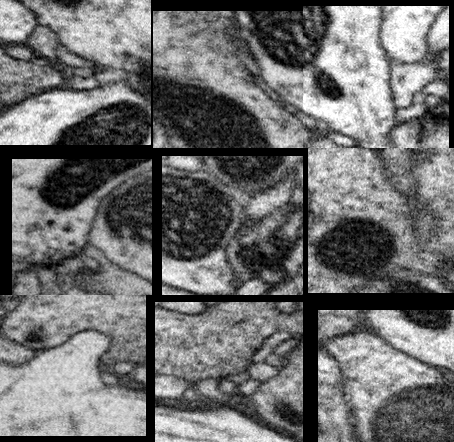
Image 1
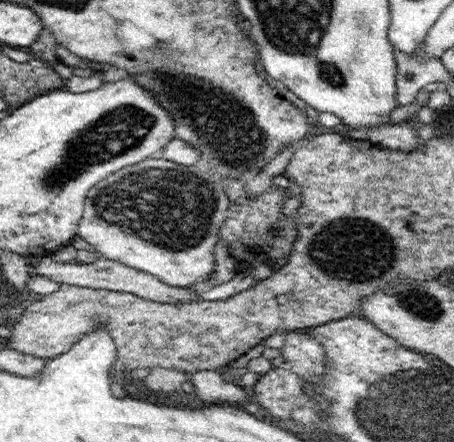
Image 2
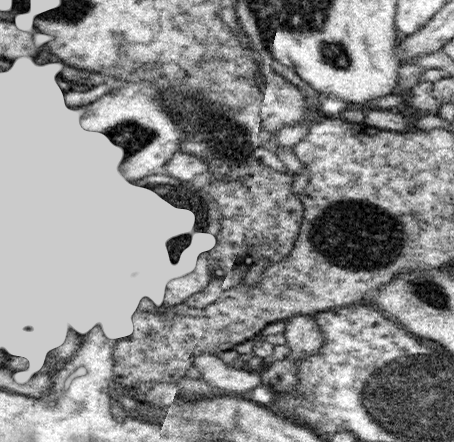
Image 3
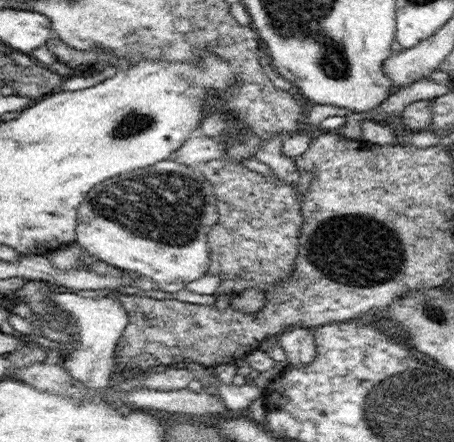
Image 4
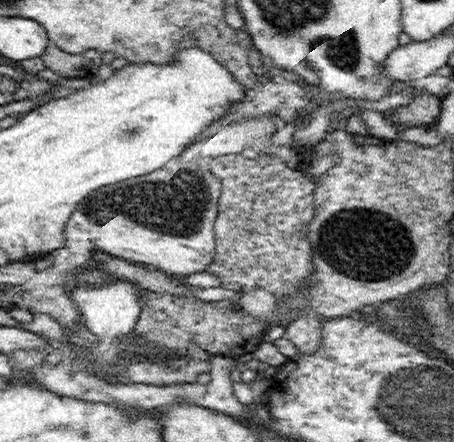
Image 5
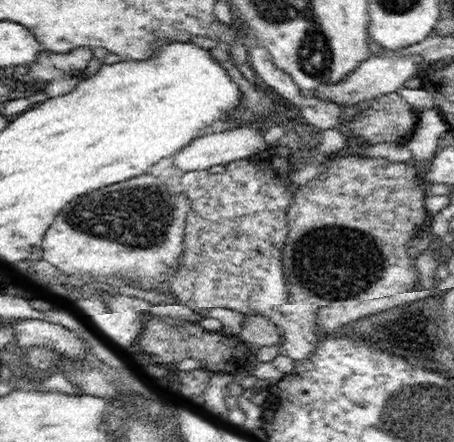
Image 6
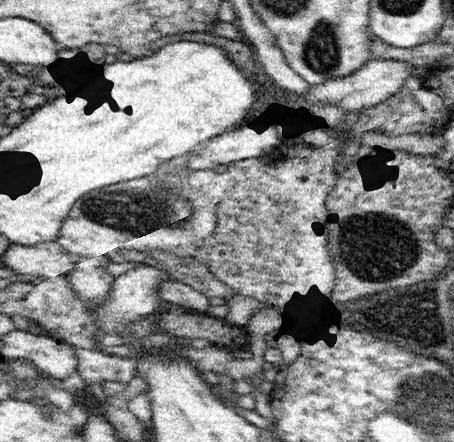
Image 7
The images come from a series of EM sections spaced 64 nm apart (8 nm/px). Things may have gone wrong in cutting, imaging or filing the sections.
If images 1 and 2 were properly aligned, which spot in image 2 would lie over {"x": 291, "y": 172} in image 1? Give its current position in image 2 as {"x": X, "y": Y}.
{"x": 280, "y": 164}

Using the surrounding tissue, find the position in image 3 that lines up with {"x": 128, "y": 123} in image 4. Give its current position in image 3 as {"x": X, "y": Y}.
{"x": 125, "y": 137}

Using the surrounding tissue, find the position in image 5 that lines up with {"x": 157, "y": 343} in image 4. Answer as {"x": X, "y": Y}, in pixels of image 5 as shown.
{"x": 165, "y": 336}

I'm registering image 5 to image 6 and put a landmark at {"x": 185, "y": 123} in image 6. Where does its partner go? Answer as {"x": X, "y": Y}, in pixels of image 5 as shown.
{"x": 197, "y": 124}

